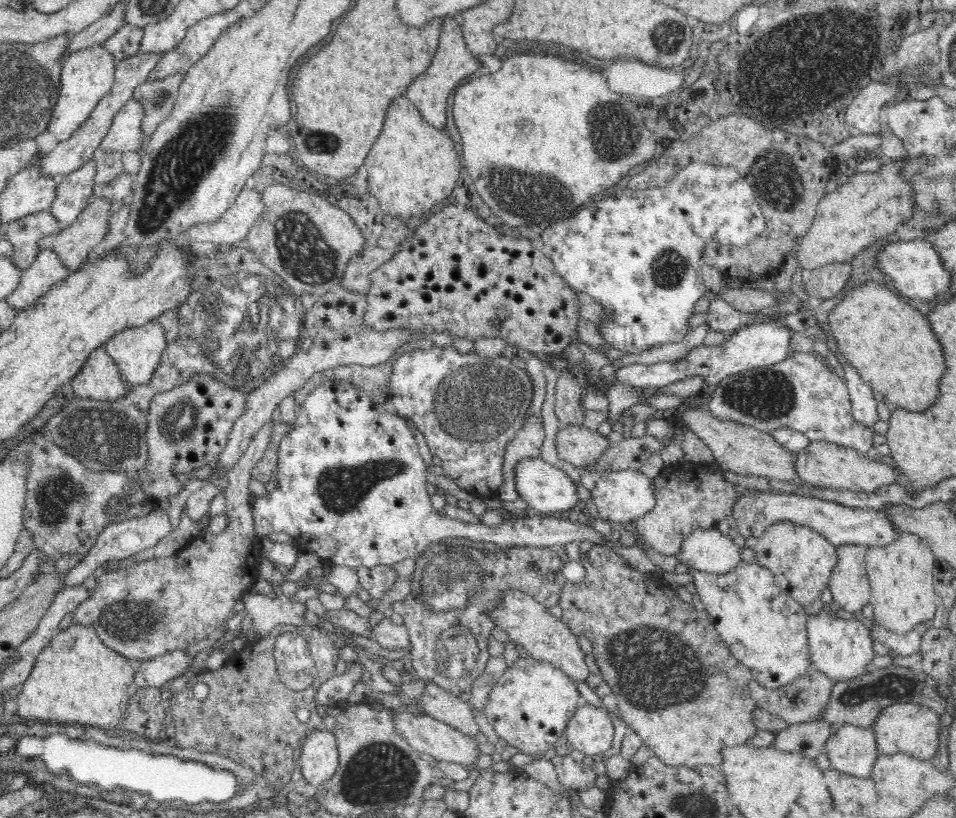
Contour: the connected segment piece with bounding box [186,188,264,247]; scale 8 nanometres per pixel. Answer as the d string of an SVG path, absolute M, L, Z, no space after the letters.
M244 188L236 202L216 222L194 225L196 228L189 228L186 232L194 241L201 243L216 242L224 247L241 246L263 212L264 203L260 194L252 188Z

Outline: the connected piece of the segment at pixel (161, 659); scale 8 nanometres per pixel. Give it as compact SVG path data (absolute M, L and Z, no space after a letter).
M170 651L150 660L140 661L140 669L135 672L133 682L138 688L161 687L170 678L182 674L193 659L186 651Z

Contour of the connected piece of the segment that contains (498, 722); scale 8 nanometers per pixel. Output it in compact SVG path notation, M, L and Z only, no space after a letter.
M528 655L516 659L498 678L488 694L484 714L505 744L512 744L530 755L546 754L548 749L556 746L562 732L583 703L573 679L563 670Z

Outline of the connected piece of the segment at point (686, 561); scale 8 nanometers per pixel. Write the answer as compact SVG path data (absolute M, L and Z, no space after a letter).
M694 530L684 538L677 558L684 570L726 574L742 562L740 549L720 530Z

